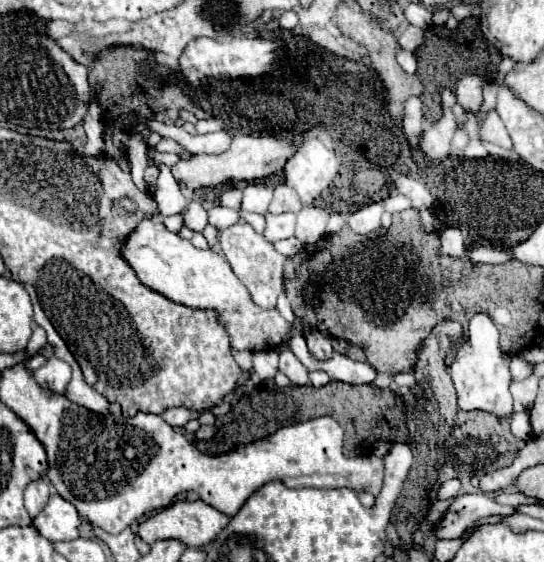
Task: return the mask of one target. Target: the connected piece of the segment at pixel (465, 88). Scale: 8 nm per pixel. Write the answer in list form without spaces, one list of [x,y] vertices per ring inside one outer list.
[[[465,75],[459,83],[457,83],[457,103],[467,109],[469,113],[475,113],[481,105],[481,89],[483,89],[483,81],[477,75]]]

